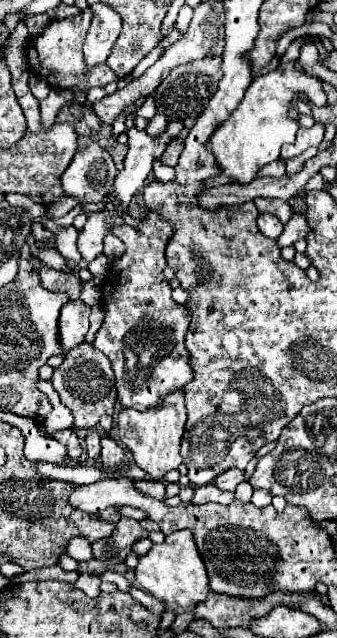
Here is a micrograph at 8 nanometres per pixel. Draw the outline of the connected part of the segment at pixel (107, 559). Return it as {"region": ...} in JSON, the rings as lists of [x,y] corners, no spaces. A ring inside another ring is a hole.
{"region":[[[121,518],[115,524],[115,530],[109,538],[95,540],[91,544],[93,546],[93,558],[99,560],[103,566],[121,564],[121,562],[125,562],[133,544],[141,538],[147,538],[147,534],[149,532],[145,528],[141,528],[141,524],[137,520]]]}

